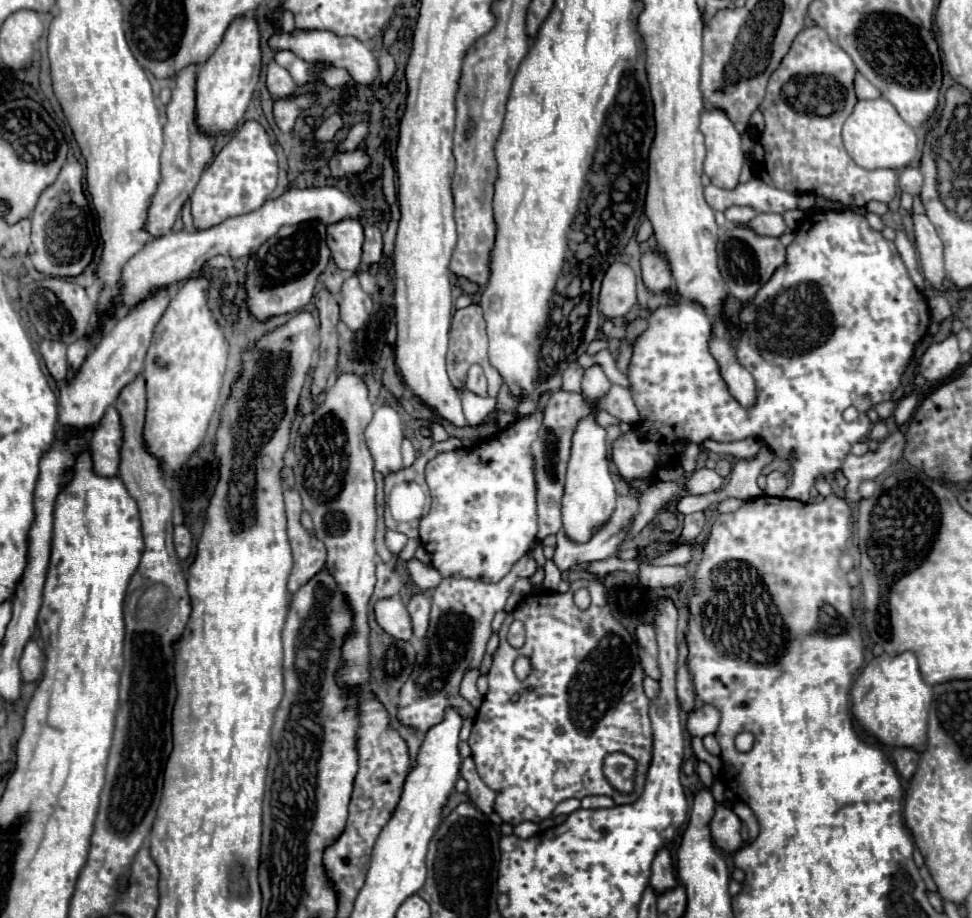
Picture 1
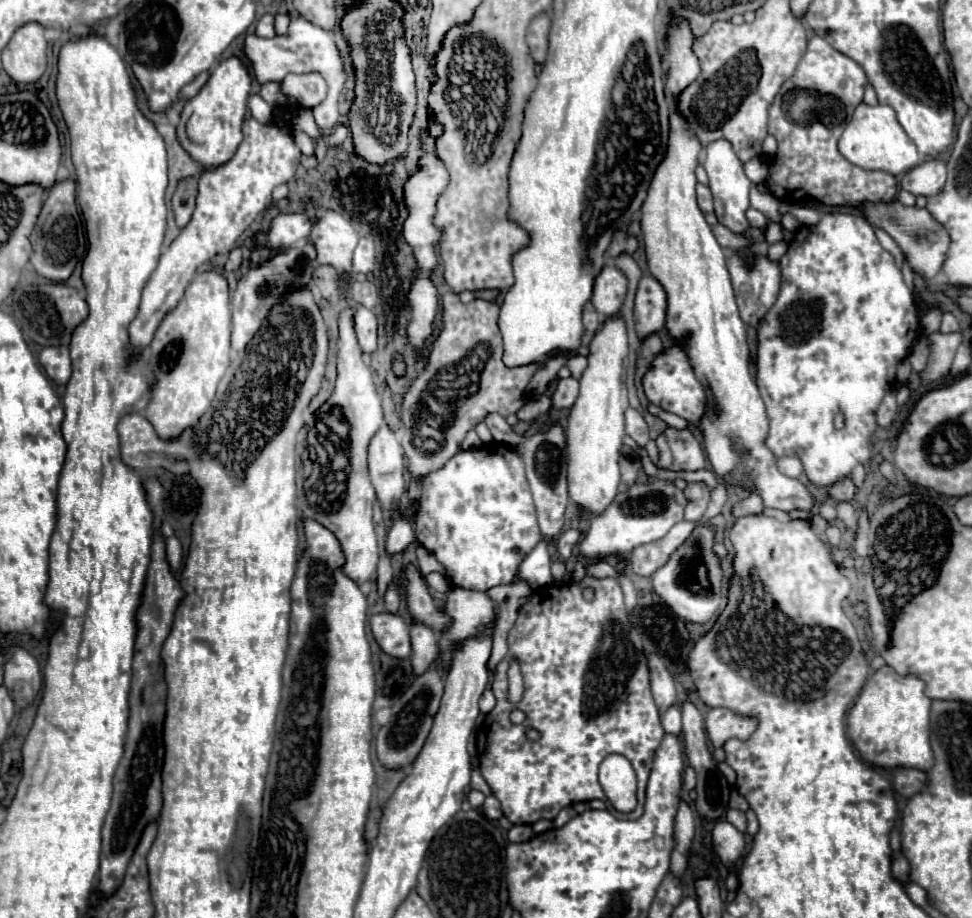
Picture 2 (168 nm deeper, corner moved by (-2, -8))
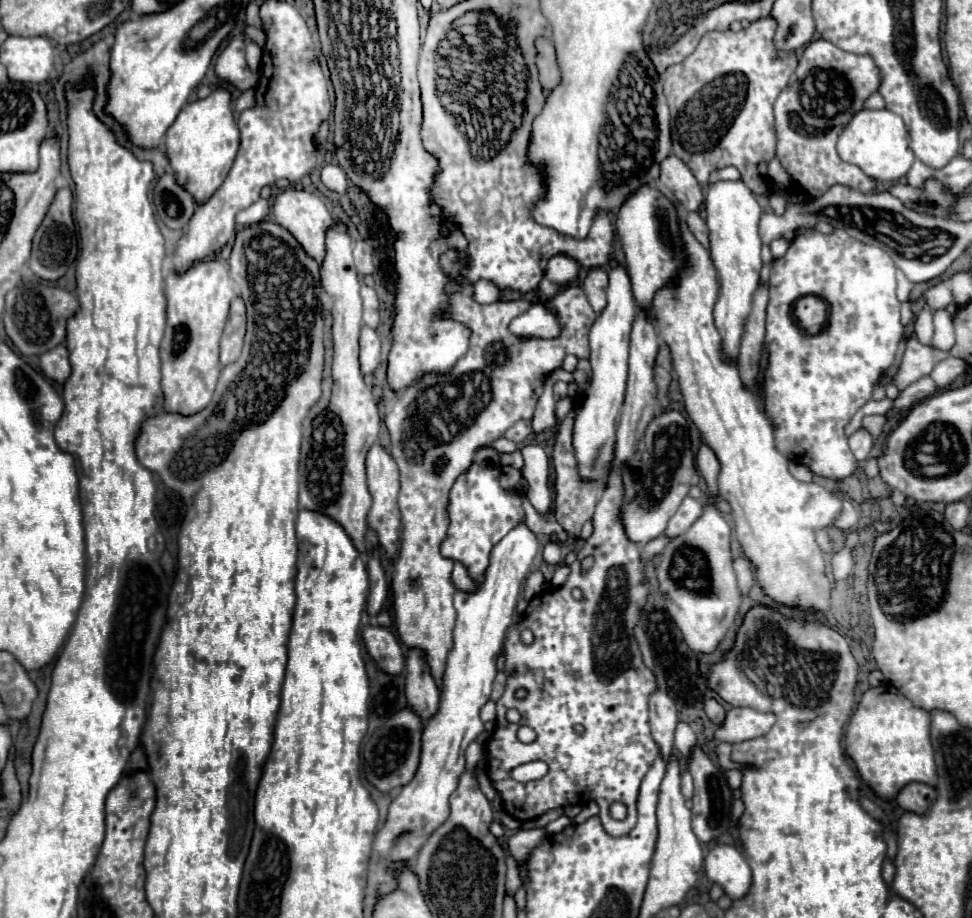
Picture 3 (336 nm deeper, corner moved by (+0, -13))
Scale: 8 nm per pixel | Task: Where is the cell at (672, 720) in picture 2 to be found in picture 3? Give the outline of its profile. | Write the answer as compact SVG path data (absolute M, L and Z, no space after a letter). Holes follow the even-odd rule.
M684 722L678 724L678 728L676 728L676 738L674 738L674 746L676 746L676 750L678 750L682 756L690 758L690 752L692 752L692 748L696 746L696 736L694 736L694 732L690 730L688 724L684 724Z

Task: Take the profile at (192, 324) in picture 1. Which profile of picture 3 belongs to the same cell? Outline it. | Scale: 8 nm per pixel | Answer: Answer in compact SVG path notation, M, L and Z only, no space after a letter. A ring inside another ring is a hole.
M202 260L184 272L170 270L164 278L168 296L168 324L160 348L164 408L168 412L200 412L212 400L220 376L218 342L228 318L232 298L236 298L228 266L220 260Z

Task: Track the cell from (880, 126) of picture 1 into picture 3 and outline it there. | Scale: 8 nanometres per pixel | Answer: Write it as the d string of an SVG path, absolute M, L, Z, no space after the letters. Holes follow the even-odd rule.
M860 110L838 138L838 154L844 162L856 164L874 180L894 182L906 176L914 162L914 152L908 146L908 132L904 120L890 110Z

